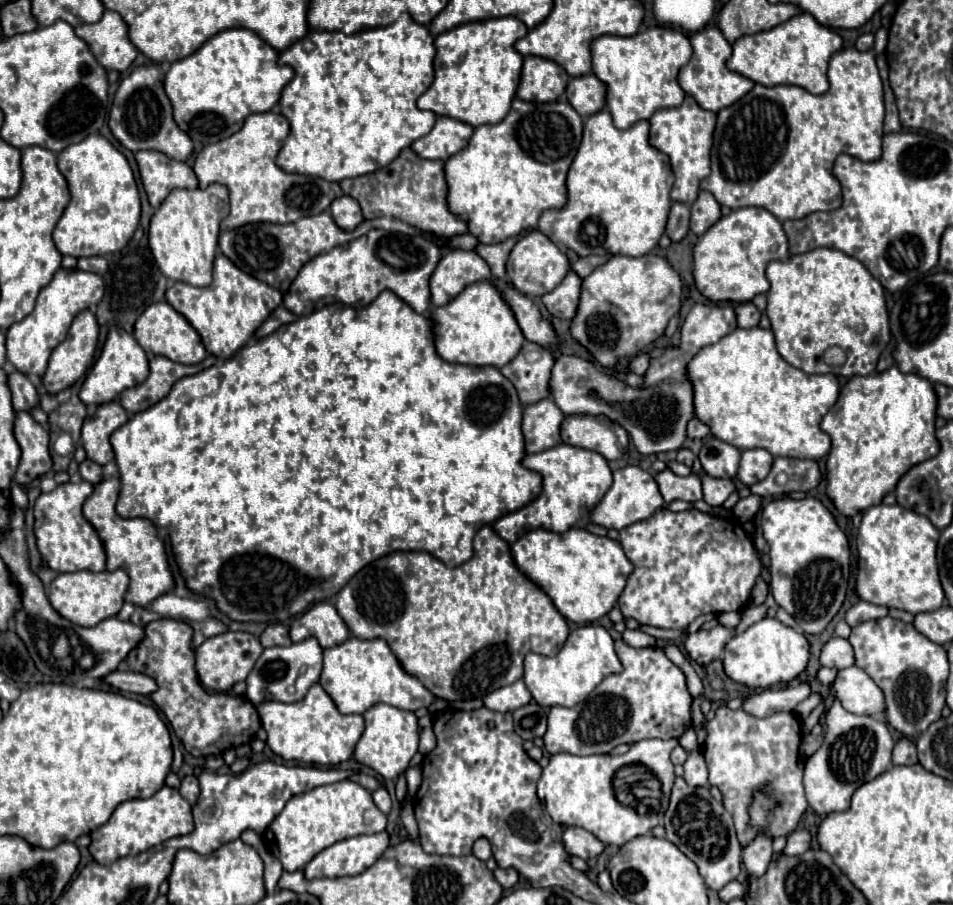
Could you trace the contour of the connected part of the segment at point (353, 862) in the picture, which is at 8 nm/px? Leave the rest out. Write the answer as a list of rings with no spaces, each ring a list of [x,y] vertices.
[[[361,834],[355,838],[347,838],[335,842],[333,846],[321,850],[305,868],[303,876],[307,880],[313,878],[339,878],[339,876],[355,876],[365,872],[379,856],[383,856],[389,846],[389,834]]]

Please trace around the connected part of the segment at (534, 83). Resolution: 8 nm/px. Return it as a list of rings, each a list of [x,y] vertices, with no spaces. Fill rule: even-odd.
[[[527,56],[523,62],[517,96],[527,102],[555,102],[569,82],[563,66],[541,56]]]

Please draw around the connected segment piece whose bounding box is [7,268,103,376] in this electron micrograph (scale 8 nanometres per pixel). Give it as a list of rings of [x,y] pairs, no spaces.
[[[57,270],[53,280],[39,292],[35,308],[21,322],[15,322],[7,330],[7,358],[9,364],[25,376],[43,376],[47,370],[49,356],[57,344],[61,344],[69,332],[73,318],[81,312],[99,304],[103,298],[103,280],[99,274],[85,270]]]

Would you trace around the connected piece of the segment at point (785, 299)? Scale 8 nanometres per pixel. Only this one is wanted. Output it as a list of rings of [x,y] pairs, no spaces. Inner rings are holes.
[[[817,248],[807,254],[791,256],[787,262],[769,262],[767,280],[771,282],[771,290],[767,294],[767,316],[771,320],[771,328],[775,332],[779,354],[795,368],[801,368],[807,374],[871,374],[877,366],[879,354],[889,344],[889,313],[885,306],[885,290],[883,286],[869,274],[869,270],[855,258],[843,254],[833,248]],[[829,346],[839,346],[847,352],[847,362],[839,368],[831,368],[823,362],[823,352]]]

